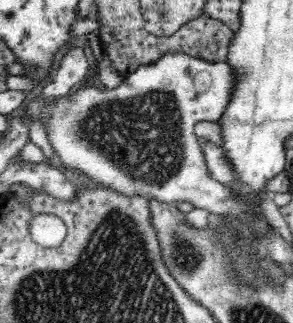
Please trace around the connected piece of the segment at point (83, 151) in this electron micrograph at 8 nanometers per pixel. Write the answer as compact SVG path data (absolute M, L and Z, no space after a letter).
M179 49L166 50L154 61L146 62L146 64L137 65L137 68L129 73L119 86L116 88L102 88L102 86L84 86L76 92L65 93L64 96L53 96L51 93L36 92L32 97L27 99L21 107L24 109L24 116L21 117L25 127L30 128L32 122L40 122L44 126L45 139L48 140L49 147L54 150L54 156L58 156L62 168L66 170L74 170L76 174L88 176L90 180L94 180L96 184L104 186L105 191L112 192L113 195L121 196L122 199L144 199L151 203L177 204L178 202L186 202L192 204L193 208L200 211L208 211L220 214L233 207L229 202L229 192L225 191L225 186L213 180L208 168L202 150L201 140L194 136L194 127L202 121L216 121L224 110L225 101L228 100L229 90L229 70L228 65L223 61L208 61L200 56L192 56L191 53L182 52Z

